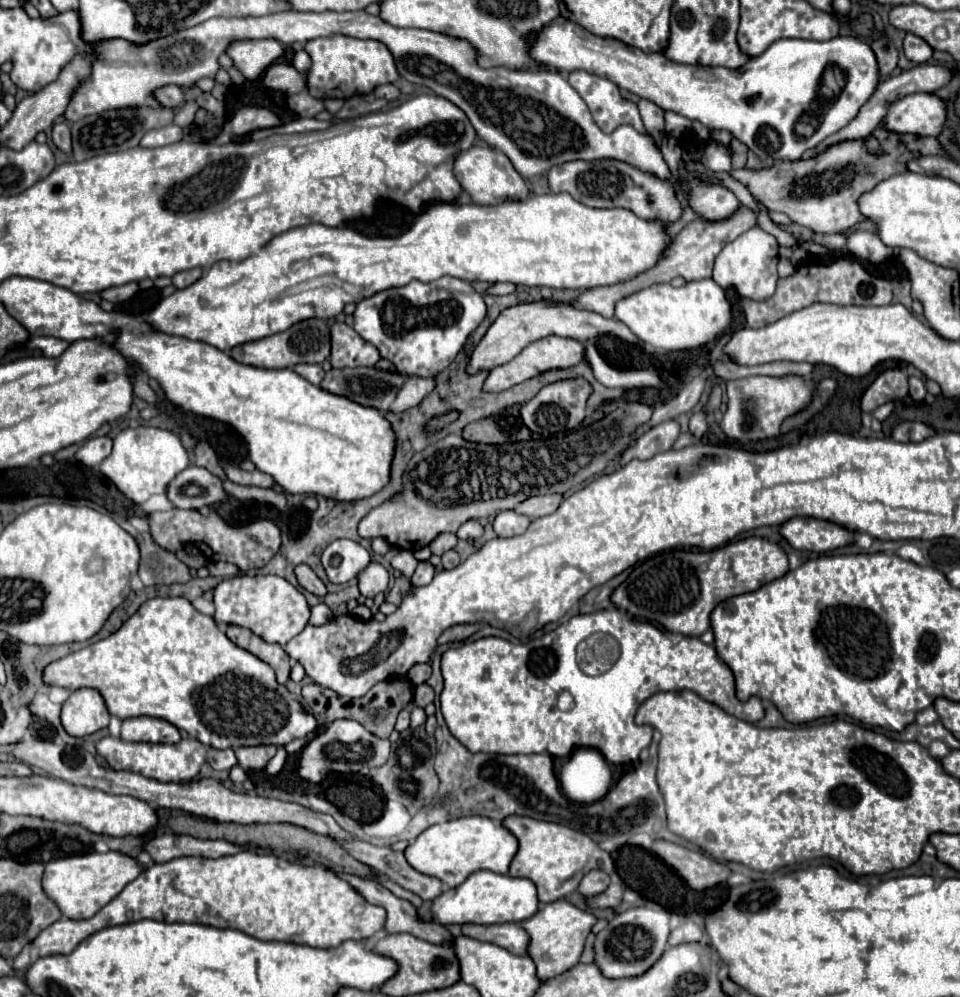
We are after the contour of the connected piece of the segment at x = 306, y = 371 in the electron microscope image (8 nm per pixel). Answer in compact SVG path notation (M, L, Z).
M303 363L303 365L295 365L293 371L299 373L303 379L307 379L313 385L319 385L321 379L323 379L323 375L325 375L325 371L321 369L321 365L305 365Z

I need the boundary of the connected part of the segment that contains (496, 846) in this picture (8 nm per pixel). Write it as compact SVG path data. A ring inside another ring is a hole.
M469 815L469 817L459 817L453 821L431 825L405 849L405 859L419 873L437 877L449 887L457 887L471 873L481 869L493 873L507 873L515 853L517 853L517 839L509 829L505 829L501 823L489 817Z

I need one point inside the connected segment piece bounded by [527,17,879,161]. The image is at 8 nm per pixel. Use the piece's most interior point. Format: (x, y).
(760, 104)

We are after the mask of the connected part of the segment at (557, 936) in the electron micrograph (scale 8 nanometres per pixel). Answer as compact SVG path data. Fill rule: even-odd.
M553 901L545 905L545 909L537 911L533 917L525 919L521 925L523 929L531 935L531 951L529 957L537 965L537 975L539 979L553 979L571 967L575 967L581 959L585 939L591 933L591 927L597 923L597 917L577 909L569 901Z

